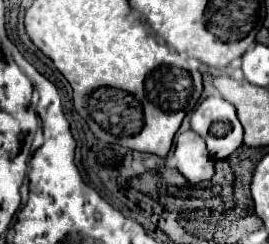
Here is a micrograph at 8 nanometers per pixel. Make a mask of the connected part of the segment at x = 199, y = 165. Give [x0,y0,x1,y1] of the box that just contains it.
[175,131,215,185]

